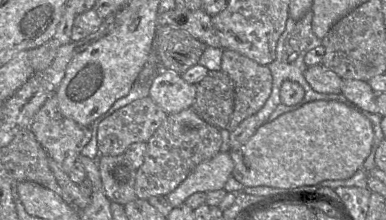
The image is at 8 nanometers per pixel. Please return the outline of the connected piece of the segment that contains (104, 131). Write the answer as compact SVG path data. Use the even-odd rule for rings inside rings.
M150 96L116 110L98 125L100 155L121 155L134 143L147 143L168 114Z

